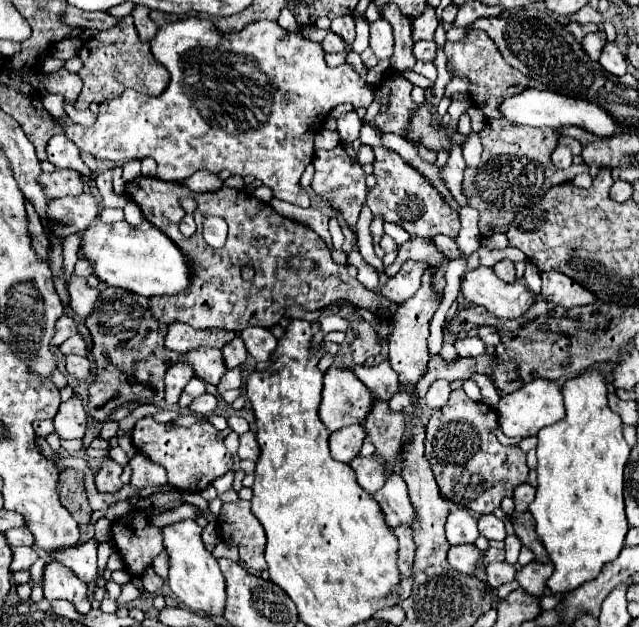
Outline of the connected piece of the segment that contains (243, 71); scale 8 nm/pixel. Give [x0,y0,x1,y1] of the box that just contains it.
[57,17,373,207]

